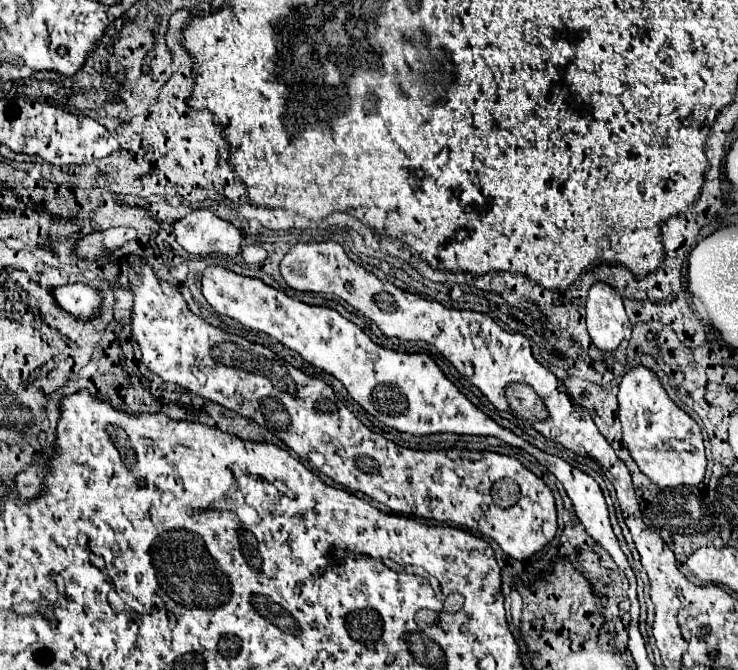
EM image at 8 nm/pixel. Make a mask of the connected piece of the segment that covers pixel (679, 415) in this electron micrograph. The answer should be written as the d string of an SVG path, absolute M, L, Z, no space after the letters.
M640 365L629 371L620 383L618 393L618 417L622 423L624 443L640 467L640 471L658 487L678 487L678 485L698 485L704 479L706 455L702 433L696 421L682 411L664 391L660 379L654 371Z

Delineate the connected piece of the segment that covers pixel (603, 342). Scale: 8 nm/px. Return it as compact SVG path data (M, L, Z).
M594 283L588 291L586 325L592 343L602 351L616 349L632 333L622 297L606 283Z

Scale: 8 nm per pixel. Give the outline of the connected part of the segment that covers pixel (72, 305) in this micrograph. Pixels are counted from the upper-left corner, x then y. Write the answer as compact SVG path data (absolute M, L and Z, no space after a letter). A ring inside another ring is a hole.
M84 283L58 287L54 297L64 311L68 311L74 317L82 317L82 319L98 313L98 307L100 307L98 291Z

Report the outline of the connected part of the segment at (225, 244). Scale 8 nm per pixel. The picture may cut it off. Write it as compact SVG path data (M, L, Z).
M208 209L194 211L176 221L174 233L178 243L196 257L208 257L212 253L236 257L240 253L240 231Z

